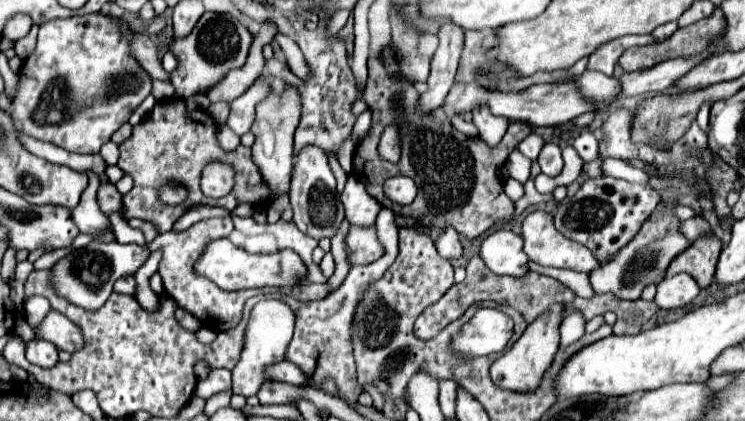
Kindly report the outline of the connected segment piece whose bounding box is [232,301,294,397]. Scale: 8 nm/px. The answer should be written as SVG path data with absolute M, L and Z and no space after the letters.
M260 301L250 315L248 331L246 331L246 345L238 365L232 371L232 391L244 397L256 395L260 385L264 383L264 367L284 359L284 351L288 341L292 339L294 331L294 313L284 301Z

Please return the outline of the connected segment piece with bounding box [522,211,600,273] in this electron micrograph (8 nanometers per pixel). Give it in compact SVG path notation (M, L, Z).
M542 211L530 213L522 223L522 237L524 237L526 255L540 265L570 269L570 271L578 271L578 273L590 273L600 265L598 259L592 255L592 251L586 245L580 245L576 241L568 241L568 239L564 239L562 233L556 233L554 221L548 213L542 213Z

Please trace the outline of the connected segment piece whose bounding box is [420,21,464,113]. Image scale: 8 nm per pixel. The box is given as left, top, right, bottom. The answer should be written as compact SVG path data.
M444 21L438 29L438 39L440 43L432 57L428 91L420 95L420 109L424 113L440 107L454 83L458 59L464 49L464 29L460 29L452 21Z

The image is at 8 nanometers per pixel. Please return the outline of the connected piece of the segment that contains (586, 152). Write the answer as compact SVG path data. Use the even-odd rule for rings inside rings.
M588 129L582 131L582 133L574 139L572 147L578 151L578 155L580 155L580 159L582 159L584 163L590 163L590 161L594 161L594 159L600 157L598 141L594 139L594 135L592 135Z

